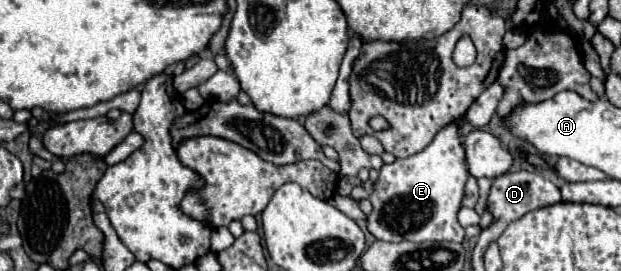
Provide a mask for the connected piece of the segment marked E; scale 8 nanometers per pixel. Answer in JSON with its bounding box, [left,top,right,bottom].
[367,124,469,242]

